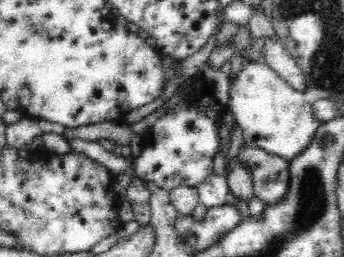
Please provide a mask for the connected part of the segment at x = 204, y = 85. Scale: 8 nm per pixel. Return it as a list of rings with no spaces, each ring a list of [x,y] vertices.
[[[210,58],[204,61],[195,74],[186,76],[177,87],[176,94],[182,95],[182,100],[174,107],[166,108],[147,134],[142,135],[141,151],[134,158],[126,157],[121,161],[112,151],[106,151],[99,143],[80,140],[80,138],[70,139],[70,146],[72,146],[75,153],[84,154],[88,158],[99,162],[110,170],[113,175],[131,170],[132,176],[146,180],[148,183],[154,183],[167,191],[180,185],[196,188],[212,174],[212,162],[214,162],[215,154],[221,150],[221,137],[219,136],[219,126],[217,124],[220,122],[222,115],[226,114],[228,110],[228,80],[229,76],[220,69],[215,68],[211,64]]]

